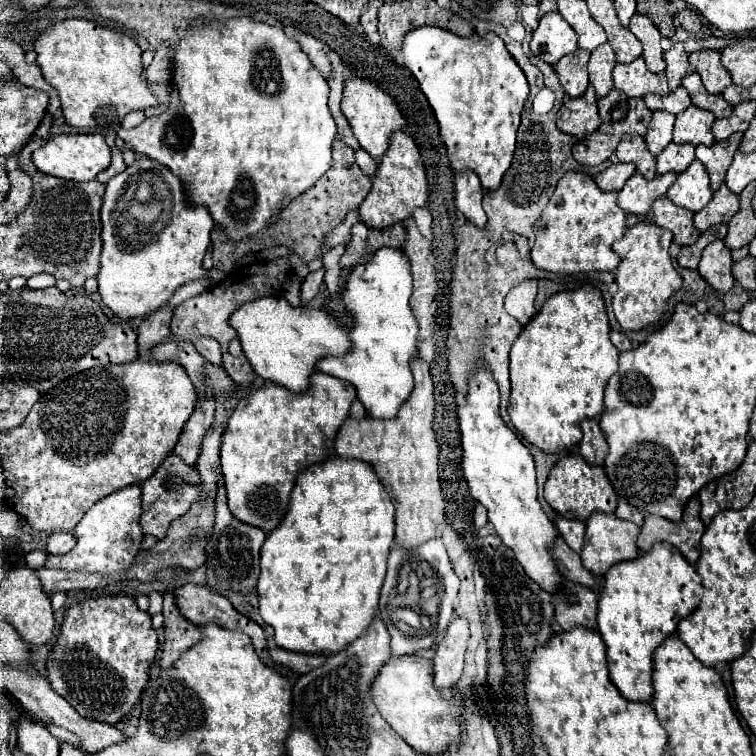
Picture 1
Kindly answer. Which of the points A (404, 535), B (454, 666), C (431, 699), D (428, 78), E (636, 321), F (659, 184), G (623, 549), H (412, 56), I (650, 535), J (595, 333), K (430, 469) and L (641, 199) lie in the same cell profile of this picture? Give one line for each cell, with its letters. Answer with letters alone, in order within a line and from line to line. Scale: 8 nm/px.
A K
B
C
D H
E
F L
G
I
J

